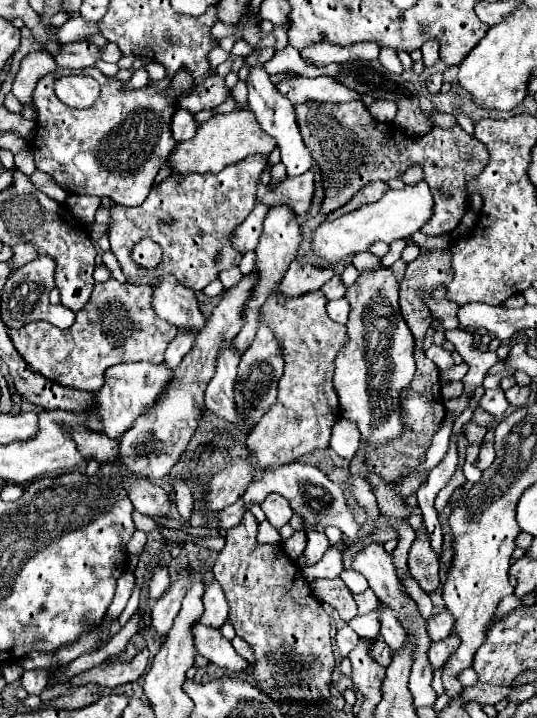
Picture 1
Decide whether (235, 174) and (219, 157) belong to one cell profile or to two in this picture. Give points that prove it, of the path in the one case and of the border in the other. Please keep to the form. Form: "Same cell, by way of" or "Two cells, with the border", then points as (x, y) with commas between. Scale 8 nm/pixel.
Two cells, with the border (172, 172), (179, 173), (180, 175), (187, 175), (188, 173), (216, 174), (230, 165), (238, 164), (242, 159), (246, 159), (250, 155), (268, 154)

